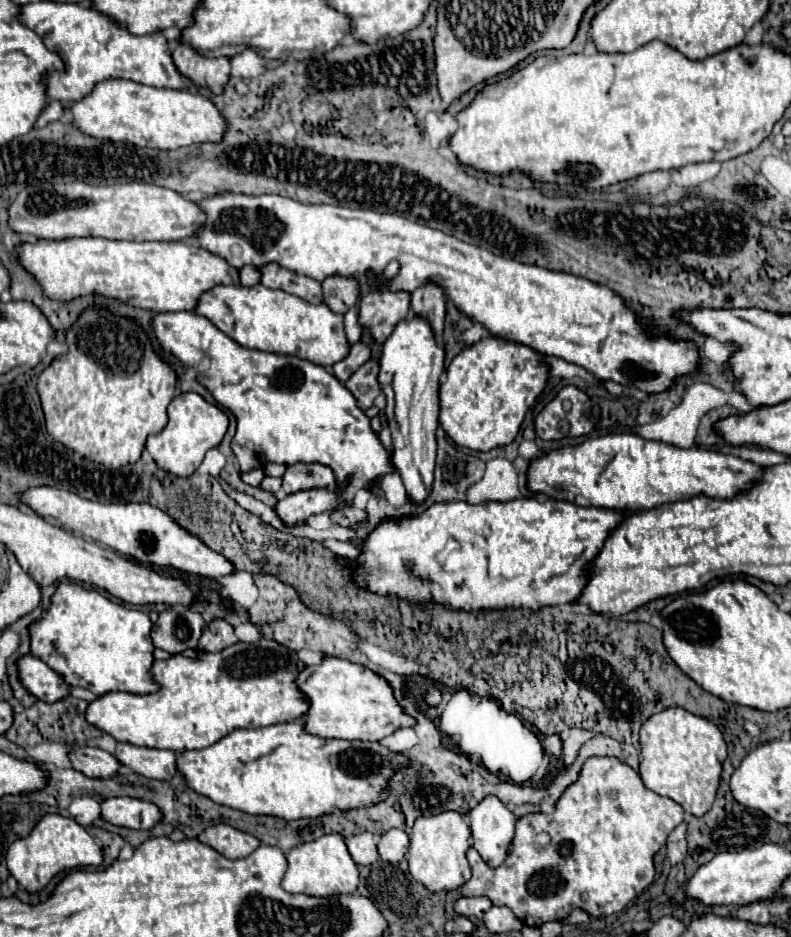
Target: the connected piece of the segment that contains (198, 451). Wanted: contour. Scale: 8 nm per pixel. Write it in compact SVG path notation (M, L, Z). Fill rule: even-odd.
M196 392L178 394L168 406L168 418L170 420L162 432L148 436L146 450L150 452L150 456L156 460L160 468L176 476L190 476L204 460L204 454L222 442L230 424L228 416L216 404L206 402Z

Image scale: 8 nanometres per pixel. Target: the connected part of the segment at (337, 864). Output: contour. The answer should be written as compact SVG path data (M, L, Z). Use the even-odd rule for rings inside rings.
M330 834L292 848L292 852L288 854L288 870L282 878L282 888L286 892L302 892L316 898L354 894L358 888L358 868L348 854L344 838L338 834Z

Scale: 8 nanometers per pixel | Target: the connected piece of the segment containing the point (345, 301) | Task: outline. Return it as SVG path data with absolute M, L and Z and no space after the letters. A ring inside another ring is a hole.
M328 276L322 282L324 302L338 314L346 314L356 306L360 296L360 284L354 276Z

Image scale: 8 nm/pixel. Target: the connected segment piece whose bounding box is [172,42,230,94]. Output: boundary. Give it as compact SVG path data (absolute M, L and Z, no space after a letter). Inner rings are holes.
M182 42L172 52L176 68L188 76L196 86L206 86L220 94L230 76L230 58L208 58L198 54L188 42Z

